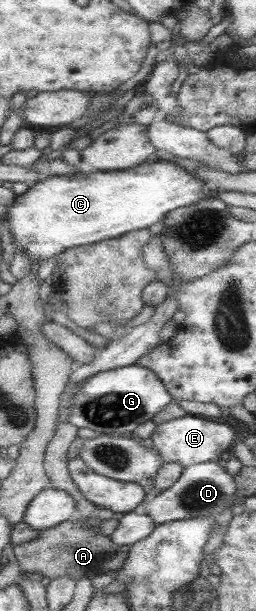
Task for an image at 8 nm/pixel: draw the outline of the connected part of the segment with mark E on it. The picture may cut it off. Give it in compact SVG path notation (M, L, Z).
M186 414L157 424L149 440L153 443L153 449L163 463L174 462L183 466L183 469L200 462L222 463L219 454L226 447L231 448L232 443L240 439L238 432L235 431L236 425L239 425L239 422L231 419L223 421Z

